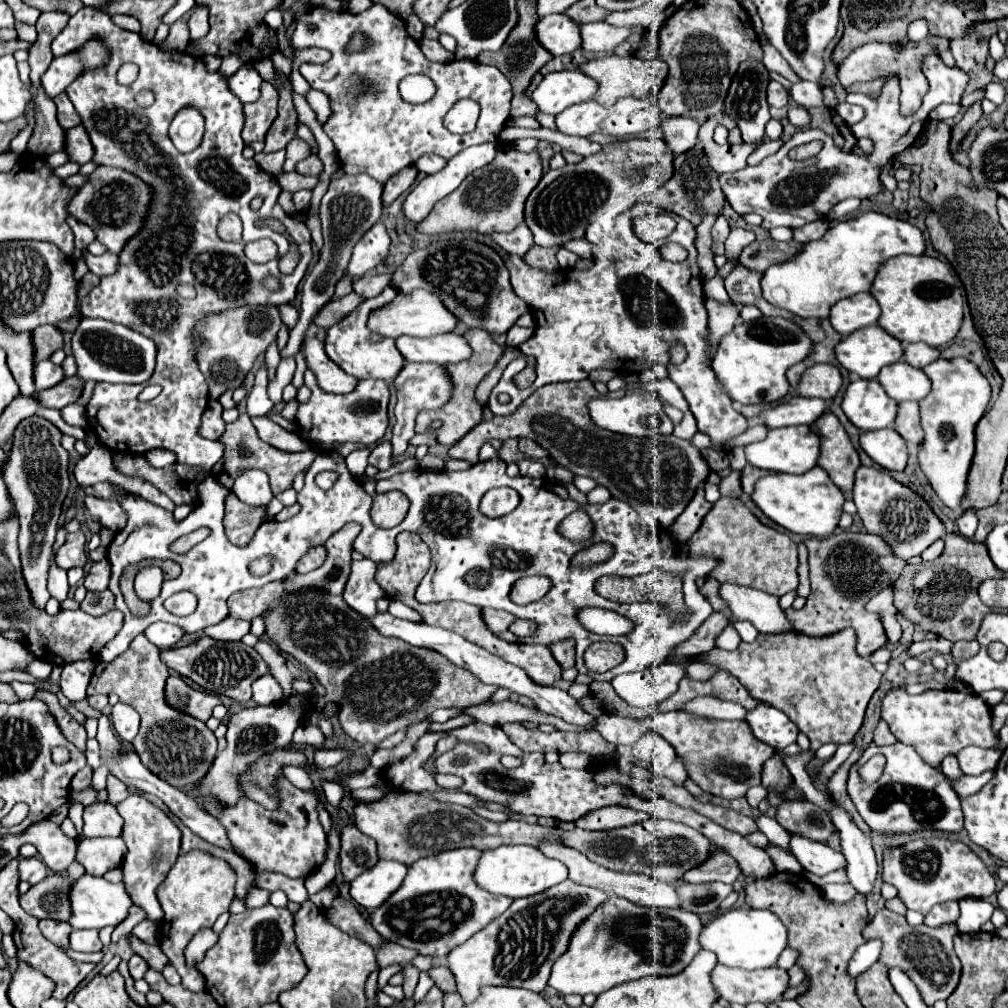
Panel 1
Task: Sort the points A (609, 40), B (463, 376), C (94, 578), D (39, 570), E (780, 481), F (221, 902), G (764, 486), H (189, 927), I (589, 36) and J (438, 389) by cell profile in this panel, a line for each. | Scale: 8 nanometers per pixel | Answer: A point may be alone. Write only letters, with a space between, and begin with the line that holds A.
A I
B
C
D
E G
F H
J

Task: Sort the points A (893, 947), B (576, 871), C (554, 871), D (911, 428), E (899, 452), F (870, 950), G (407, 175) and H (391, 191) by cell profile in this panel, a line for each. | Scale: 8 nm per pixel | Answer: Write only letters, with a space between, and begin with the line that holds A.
A
B
C
D
E
F
G H

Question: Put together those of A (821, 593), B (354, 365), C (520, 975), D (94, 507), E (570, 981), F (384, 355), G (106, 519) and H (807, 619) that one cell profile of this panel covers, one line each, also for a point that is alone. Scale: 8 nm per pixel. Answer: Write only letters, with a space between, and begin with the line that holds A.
A H
B F
C
D G
E

